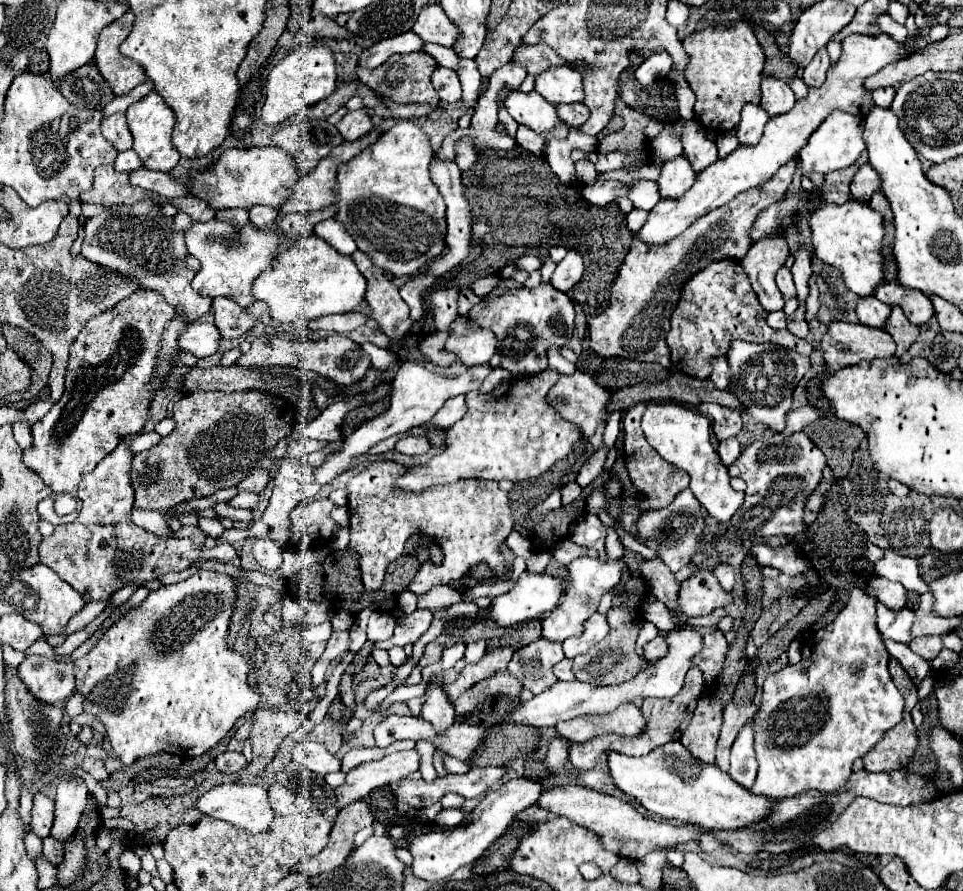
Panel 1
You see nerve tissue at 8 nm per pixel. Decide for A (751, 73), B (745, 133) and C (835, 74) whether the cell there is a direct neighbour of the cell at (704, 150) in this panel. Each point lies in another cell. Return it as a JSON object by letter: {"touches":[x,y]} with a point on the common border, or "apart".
{"A":{"touches":[701,123]},"B":"apart","C":{"touches":[708,165]}}

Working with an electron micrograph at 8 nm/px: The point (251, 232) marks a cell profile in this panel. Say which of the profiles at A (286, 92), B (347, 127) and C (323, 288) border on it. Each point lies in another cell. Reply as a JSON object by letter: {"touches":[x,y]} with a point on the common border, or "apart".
{"A":"apart","B":"apart","C":{"touches":[262,272]}}

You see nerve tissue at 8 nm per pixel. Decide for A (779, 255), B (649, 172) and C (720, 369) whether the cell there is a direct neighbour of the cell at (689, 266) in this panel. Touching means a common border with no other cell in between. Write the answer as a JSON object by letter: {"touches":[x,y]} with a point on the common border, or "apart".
{"A":{"touches":[746,252]},"B":"apart","C":"apart"}

